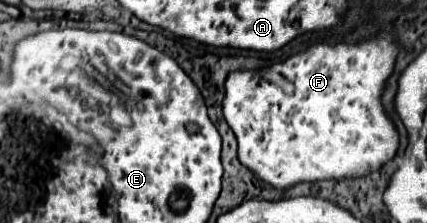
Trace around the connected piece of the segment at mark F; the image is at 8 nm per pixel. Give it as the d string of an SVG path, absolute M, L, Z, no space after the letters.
M386 32L354 46L314 44L306 52L300 52L282 64L262 68L260 72L244 70L228 74L222 106L224 118L238 138L238 158L244 166L252 168L258 178L276 188L290 188L298 182L326 178L354 178L378 170L384 162L394 158L398 150L398 132L380 104L380 94L386 78L394 70L396 54L396 40Z

